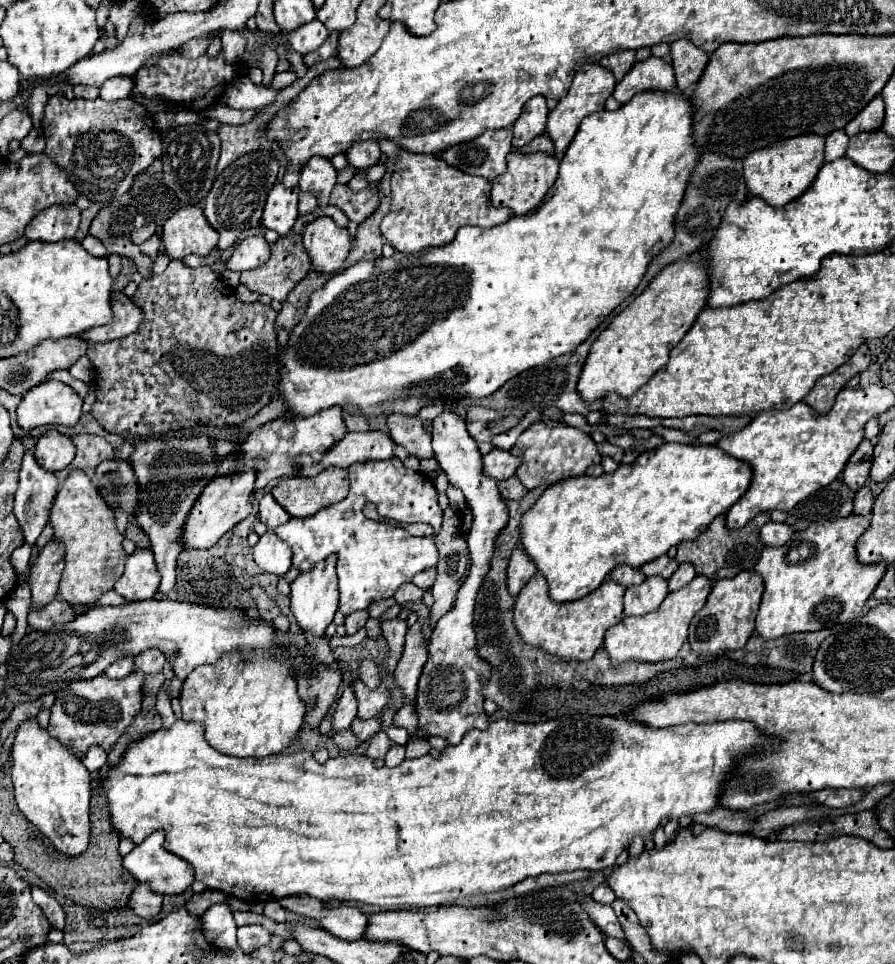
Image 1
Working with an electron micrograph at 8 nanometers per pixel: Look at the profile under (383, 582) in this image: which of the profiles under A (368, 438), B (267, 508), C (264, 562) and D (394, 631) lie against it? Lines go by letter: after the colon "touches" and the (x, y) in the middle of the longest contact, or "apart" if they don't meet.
A: touches (359, 461)
B: touches (283, 523)
C: touches (285, 543)
D: apart

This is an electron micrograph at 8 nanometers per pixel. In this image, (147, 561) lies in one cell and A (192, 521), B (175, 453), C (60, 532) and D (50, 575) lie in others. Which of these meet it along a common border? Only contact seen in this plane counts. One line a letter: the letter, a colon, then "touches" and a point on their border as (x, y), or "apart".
A: apart
B: touches (157, 571)
C: touches (121, 574)
D: apart

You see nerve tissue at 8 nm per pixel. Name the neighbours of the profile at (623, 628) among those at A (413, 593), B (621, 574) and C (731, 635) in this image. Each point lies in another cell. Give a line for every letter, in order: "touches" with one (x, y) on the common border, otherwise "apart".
A: apart
B: apart
C: touches (698, 611)

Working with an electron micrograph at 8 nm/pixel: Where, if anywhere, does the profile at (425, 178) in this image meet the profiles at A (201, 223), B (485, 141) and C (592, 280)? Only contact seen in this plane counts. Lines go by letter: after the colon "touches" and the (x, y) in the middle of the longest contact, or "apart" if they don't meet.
A: apart
B: touches (461, 170)
C: touches (454, 237)

